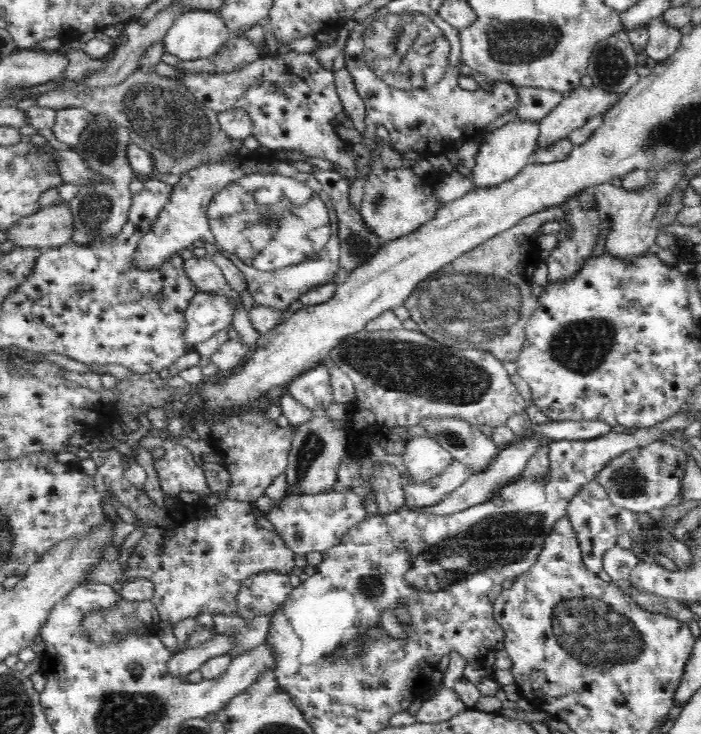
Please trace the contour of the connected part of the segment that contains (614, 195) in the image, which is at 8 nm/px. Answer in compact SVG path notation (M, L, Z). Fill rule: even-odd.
M674 163L668 165L663 171L652 173L656 185L651 189L626 191L624 187L606 183L584 191L588 195L592 195L592 206L588 209L596 209L600 216L611 214L611 219L614 222L608 240L606 240L606 254L621 262L628 262L628 260L638 260L640 256L644 256L648 252L649 248L655 244L662 228L658 222L654 221L654 214L659 209L661 200L670 196L674 191L674 186L682 176L682 168L684 165Z

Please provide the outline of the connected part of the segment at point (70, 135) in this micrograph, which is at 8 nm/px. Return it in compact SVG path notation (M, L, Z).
M83 108L57 109L56 122L51 130L55 137L74 148L80 142L80 135L95 120L95 114Z

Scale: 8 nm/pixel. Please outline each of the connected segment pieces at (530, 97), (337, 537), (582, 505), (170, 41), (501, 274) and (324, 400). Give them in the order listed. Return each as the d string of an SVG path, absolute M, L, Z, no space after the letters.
M518 86L516 119L538 122L548 116L564 97L564 94L550 89Z
M290 486L282 498L273 500L272 510L266 519L272 522L272 526L276 528L275 531L282 537L286 547L295 554L306 556L314 550L323 553L340 544L348 530L367 517L360 497L348 489L338 491L333 488L316 494L298 494L295 488Z
M596 479L578 490L576 496L570 501L567 514L579 540L584 568L594 574L602 572L604 553L617 545L618 536L624 532L632 533L638 530L636 514L614 507L608 498L608 493L604 492L604 488L596 482Z
M195 10L176 17L162 43L164 52L191 61L214 56L229 37L220 14Z
M556 205L525 216L519 224L420 281L403 303L419 330L440 344L483 349L500 361L515 364L527 337L525 324L540 308L540 296L532 294L533 274L541 262L536 233L548 221L560 218L561 208Z
M320 364L288 384L288 392L313 411L325 410L333 401L332 377L328 367Z

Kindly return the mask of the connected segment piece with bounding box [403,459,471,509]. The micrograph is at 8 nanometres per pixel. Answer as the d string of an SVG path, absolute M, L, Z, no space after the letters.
M456 459L438 476L424 482L405 482L404 500L407 509L422 509L438 504L446 494L456 490L464 480L468 480L470 469Z

